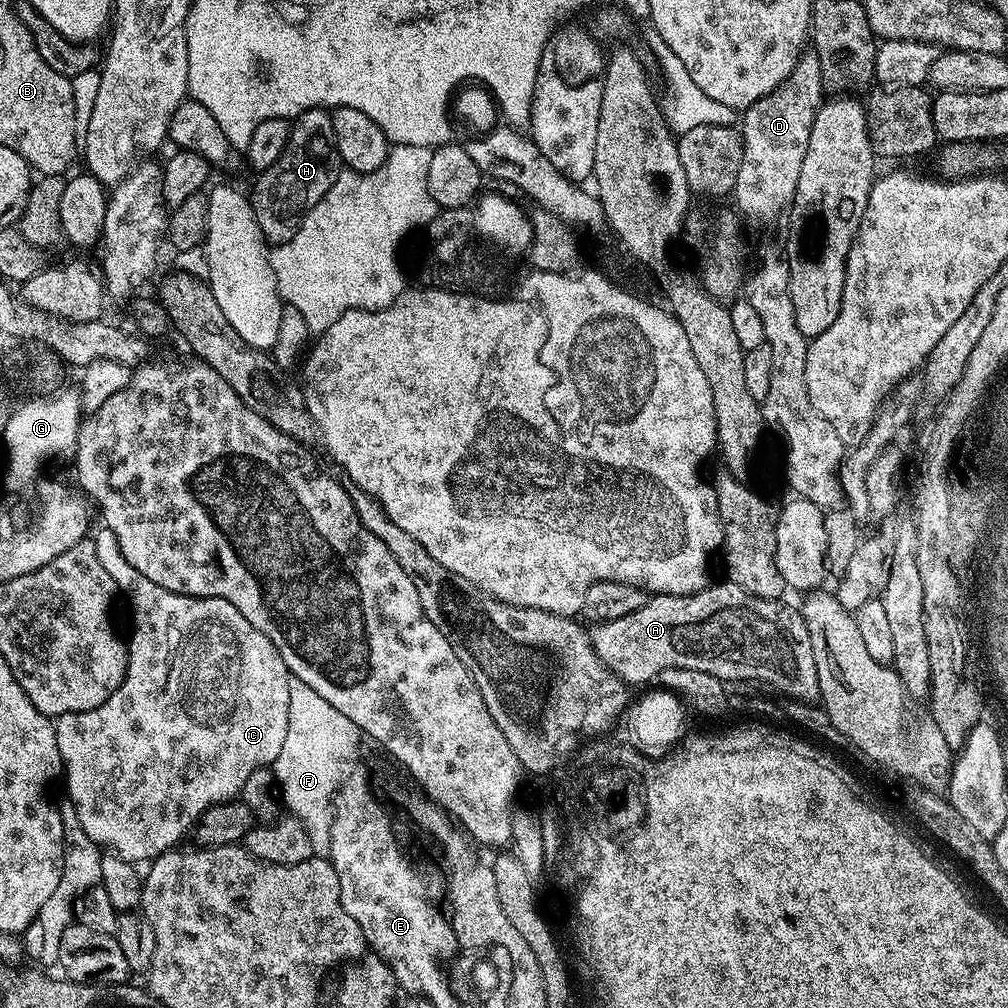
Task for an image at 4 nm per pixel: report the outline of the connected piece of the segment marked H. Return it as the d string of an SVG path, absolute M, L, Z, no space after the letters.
M311 108L291 121L292 133L282 158L262 173L250 199L257 212L258 225L269 245L284 244L300 227L304 213L313 208L334 186L342 170L340 150L332 130L332 112L326 108Z

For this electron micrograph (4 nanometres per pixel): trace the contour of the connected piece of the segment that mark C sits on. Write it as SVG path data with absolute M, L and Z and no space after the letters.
M103 526L97 528L96 537L92 536L90 543L98 562L102 562L102 570L106 570L106 574L114 578L117 589L121 593L128 592L128 604L132 607L132 633L127 633L126 636L128 664L124 669L124 681L118 686L118 690L114 690L114 694L110 694L110 698L106 698L106 702L102 702L102 706L89 712L71 712L55 721L62 781L68 787L66 796L74 804L82 830L93 843L109 853L121 856L123 860L151 862L164 852L175 849L179 845L176 843L183 836L189 835L190 829L207 808L239 797L242 782L246 782L246 778L250 778L254 770L274 764L275 758L281 753L282 742L286 739L290 673L270 638L254 630L254 626L250 626L250 622L246 622L246 618L242 618L242 614L238 614L238 610L234 610L230 602L213 596L183 596L181 592L171 592L158 586L158 582L150 582L146 574L138 574L138 570L134 570L134 566L126 562L126 558L120 553L115 534Z

